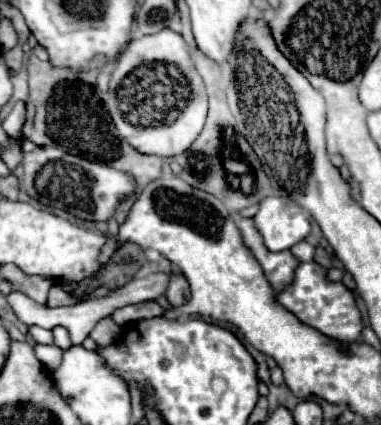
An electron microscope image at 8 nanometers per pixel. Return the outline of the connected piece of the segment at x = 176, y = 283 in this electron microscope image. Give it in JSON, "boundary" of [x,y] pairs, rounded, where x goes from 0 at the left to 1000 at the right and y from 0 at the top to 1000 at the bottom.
{"boundary":[[[454,649],[449,654],[449,668],[444,668],[438,687],[433,687],[433,696],[438,696],[438,706],[444,706],[444,715],[454,725],[480,720],[496,706],[496,696],[501,696],[501,682],[496,682],[491,659],[480,649]]]}

